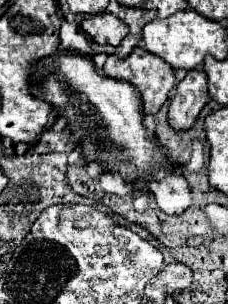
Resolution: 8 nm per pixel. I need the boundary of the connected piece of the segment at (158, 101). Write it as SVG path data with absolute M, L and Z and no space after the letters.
M136 46L132 54L122 60L108 56L102 72L108 78L118 78L134 84L142 96L144 114L156 114L176 84L176 74L168 62L140 46Z

